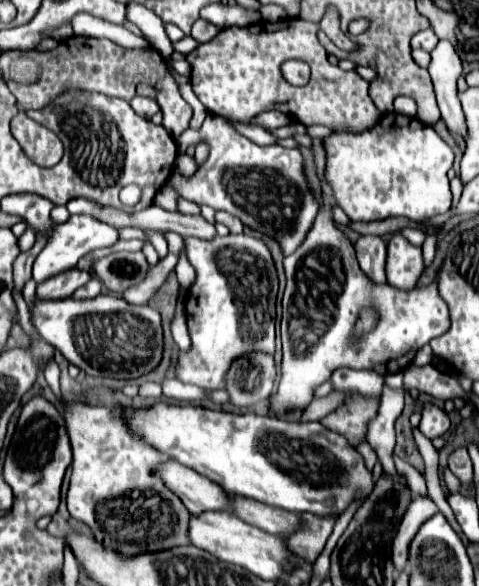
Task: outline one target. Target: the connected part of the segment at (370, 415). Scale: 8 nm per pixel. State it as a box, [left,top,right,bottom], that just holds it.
[320,368,384,448]

